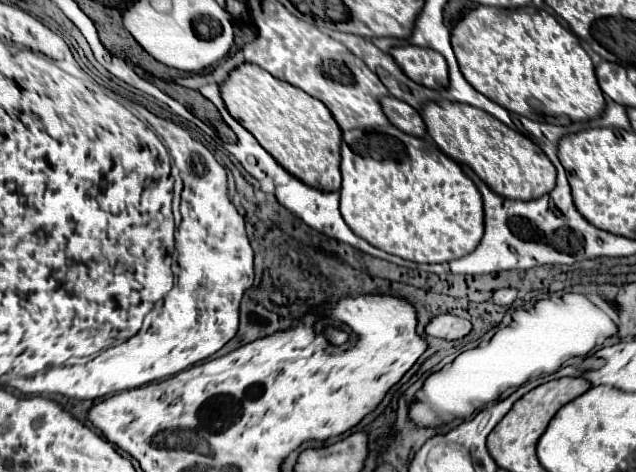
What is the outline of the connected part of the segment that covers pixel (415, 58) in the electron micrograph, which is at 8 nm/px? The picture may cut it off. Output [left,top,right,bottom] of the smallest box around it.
[389,45,449,91]

